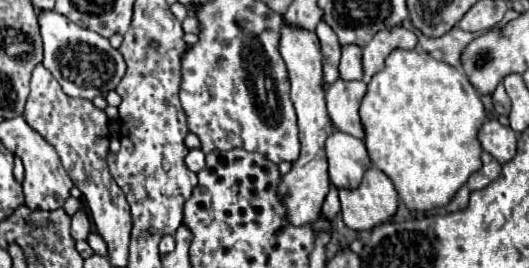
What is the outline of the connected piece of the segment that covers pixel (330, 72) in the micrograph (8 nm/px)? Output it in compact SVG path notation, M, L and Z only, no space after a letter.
M322 20L316 28L316 34L322 44L322 64L324 64L324 88L330 86L334 80L338 80L338 62L340 62L340 42L334 30Z

